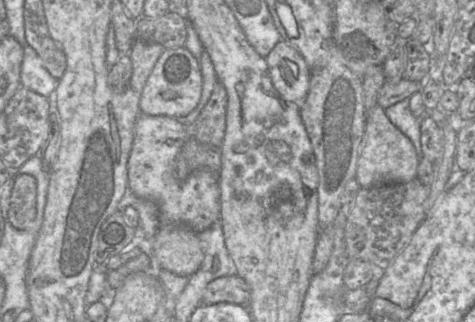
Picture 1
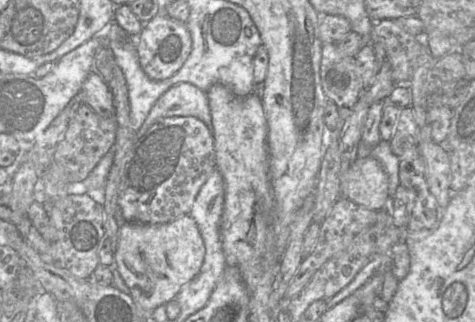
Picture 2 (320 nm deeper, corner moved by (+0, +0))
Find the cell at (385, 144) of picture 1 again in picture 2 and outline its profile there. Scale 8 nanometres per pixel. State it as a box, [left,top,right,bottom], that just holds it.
[341,157,391,210]

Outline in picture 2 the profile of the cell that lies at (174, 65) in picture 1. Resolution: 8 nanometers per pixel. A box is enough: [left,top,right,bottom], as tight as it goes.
[135,5,192,80]

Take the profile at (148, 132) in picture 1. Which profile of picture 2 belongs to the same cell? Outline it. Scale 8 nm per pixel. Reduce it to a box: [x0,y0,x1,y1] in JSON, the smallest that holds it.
[83,71,115,118]

